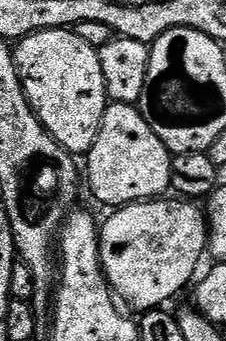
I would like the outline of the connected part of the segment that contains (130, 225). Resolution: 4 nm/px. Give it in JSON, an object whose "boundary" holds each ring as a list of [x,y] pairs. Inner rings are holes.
{"boundary":[[[168,199],[117,207],[113,211],[116,213],[99,225],[100,265],[104,277],[113,293],[136,314],[163,309],[167,300],[174,299],[188,283],[191,285],[197,275],[196,267],[208,251],[205,213],[201,209],[199,212],[195,203]]]}

